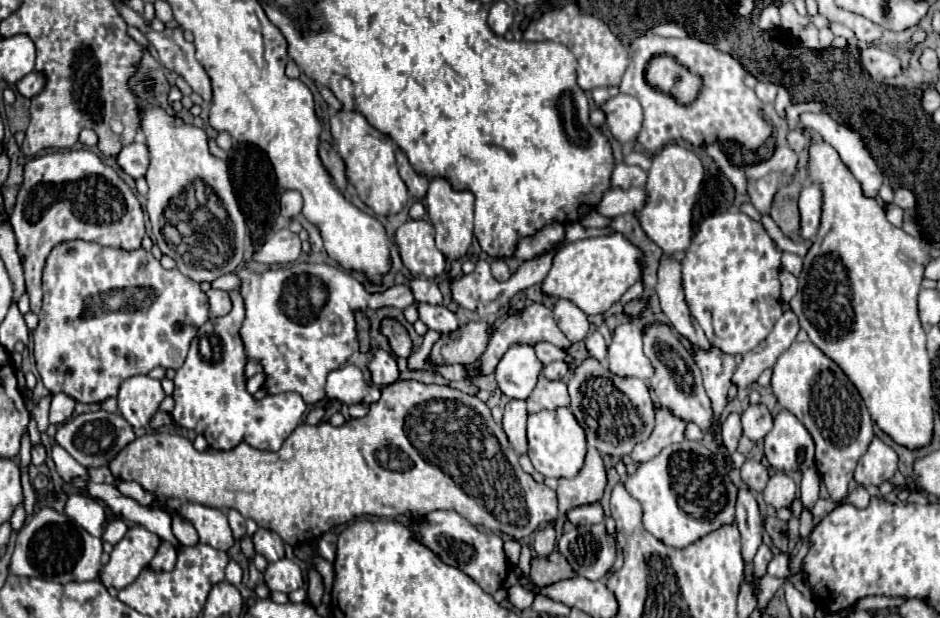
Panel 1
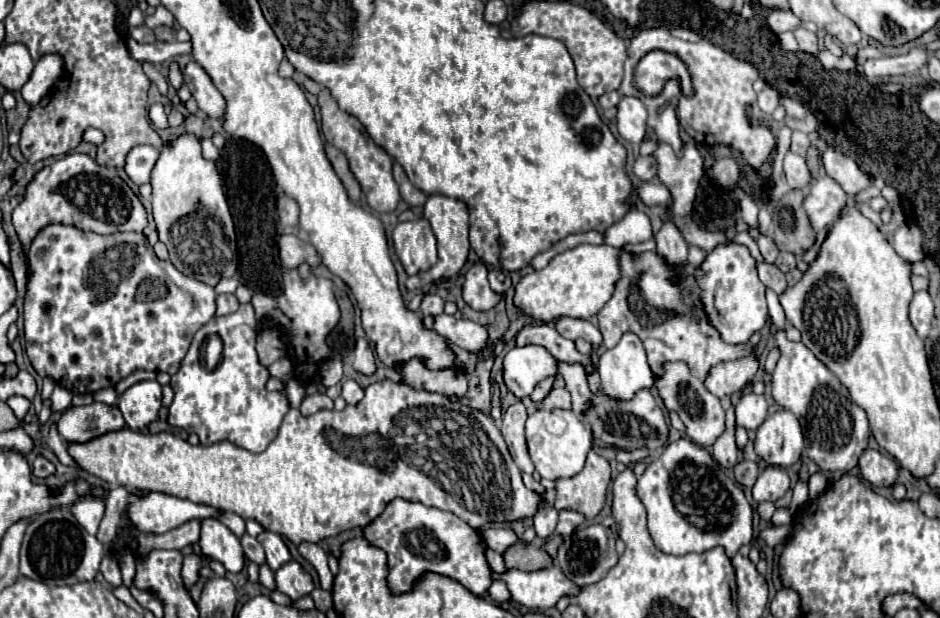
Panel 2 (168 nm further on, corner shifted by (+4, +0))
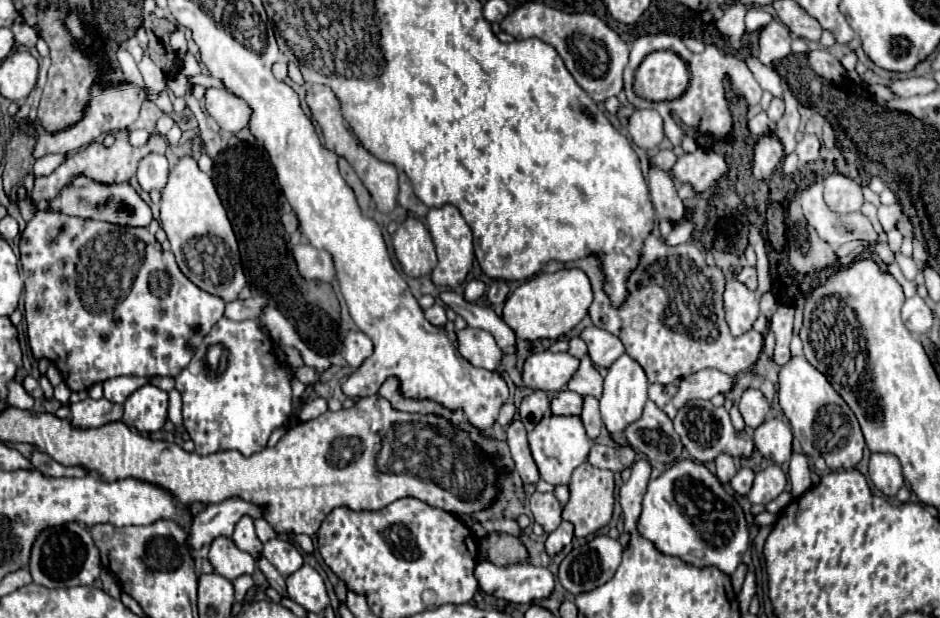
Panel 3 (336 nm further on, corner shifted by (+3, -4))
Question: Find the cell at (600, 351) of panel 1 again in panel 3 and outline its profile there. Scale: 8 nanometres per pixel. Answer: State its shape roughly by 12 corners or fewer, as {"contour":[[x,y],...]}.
{"contour":[[579,336],[569,340],[569,354],[587,356],[587,344]]}

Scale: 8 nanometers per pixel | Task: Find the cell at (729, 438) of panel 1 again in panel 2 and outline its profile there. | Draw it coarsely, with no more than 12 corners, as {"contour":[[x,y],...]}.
{"contour":[[734,408],[726,410],[726,430],[712,446],[722,468],[734,466],[738,446]]}

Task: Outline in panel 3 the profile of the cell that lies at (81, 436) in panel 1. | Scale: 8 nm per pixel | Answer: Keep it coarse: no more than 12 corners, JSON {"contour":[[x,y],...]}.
{"contour":[[107,398],[71,404],[71,422],[97,428],[121,420],[123,404]]}

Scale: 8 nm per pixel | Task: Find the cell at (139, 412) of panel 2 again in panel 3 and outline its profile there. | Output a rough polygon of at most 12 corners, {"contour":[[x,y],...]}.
{"contour":[[145,384],[125,400],[123,422],[141,434],[163,428],[167,392]]}

